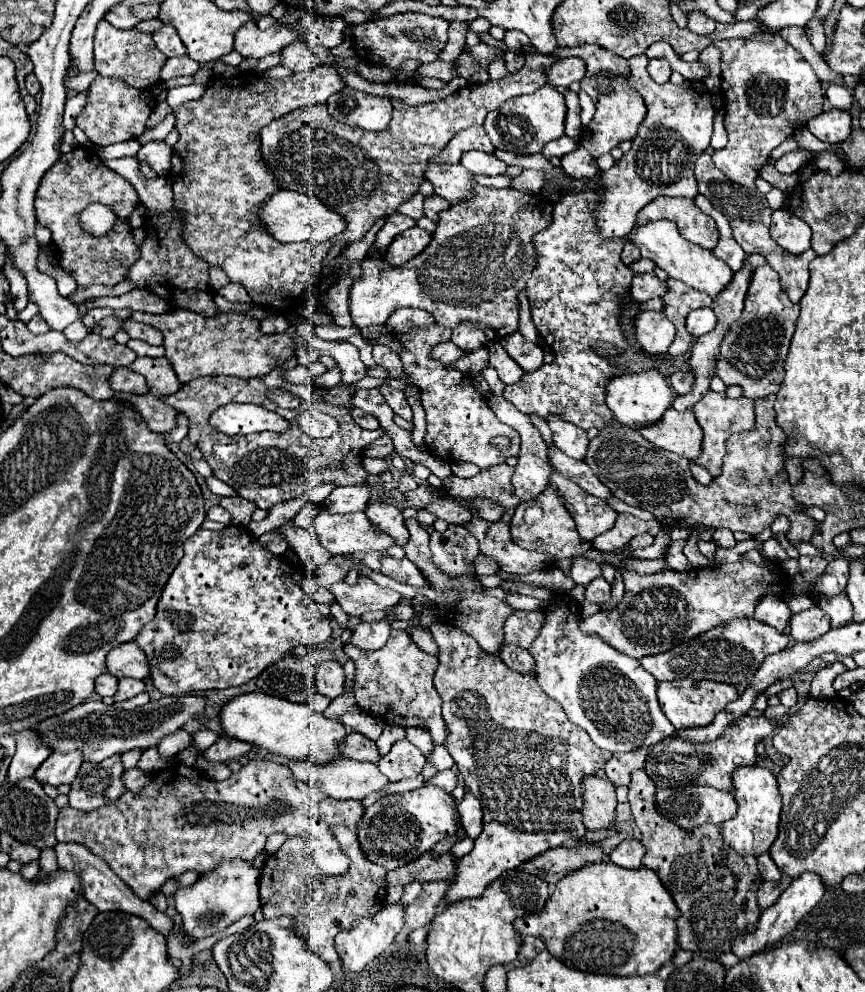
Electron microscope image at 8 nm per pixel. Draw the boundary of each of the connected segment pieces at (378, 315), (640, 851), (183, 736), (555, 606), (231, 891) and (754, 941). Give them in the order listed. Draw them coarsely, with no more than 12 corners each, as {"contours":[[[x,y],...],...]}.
{"contours":[[[477,186],[403,266],[365,260],[359,328],[399,308],[489,340],[553,222],[543,194]],[[623,840],[609,860],[623,868],[641,868],[645,848],[639,840]],[[179,728],[157,744],[161,756],[173,758],[191,744],[191,732]],[[567,594],[529,648],[541,690],[595,746],[669,738],[657,680],[581,632]],[[221,864],[179,888],[193,938],[223,932],[259,906],[259,872]],[[817,874],[791,882],[763,910],[753,934],[739,938],[739,958],[779,942],[823,898]]]}

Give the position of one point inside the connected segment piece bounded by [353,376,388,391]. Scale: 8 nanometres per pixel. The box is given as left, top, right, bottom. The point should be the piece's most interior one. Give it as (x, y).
(368, 382)

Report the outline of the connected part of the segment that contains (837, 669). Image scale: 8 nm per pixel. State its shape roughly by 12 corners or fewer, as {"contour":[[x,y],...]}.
{"contour":[[843,662],[819,668],[811,682],[811,696],[835,698],[833,680],[847,670]]}

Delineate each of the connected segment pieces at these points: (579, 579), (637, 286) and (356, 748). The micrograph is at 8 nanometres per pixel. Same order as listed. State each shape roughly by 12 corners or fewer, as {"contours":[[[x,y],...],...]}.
{"contours":[[[585,556],[573,560],[569,576],[575,584],[587,586],[601,566]],[[635,274],[629,294],[645,302],[663,296],[665,282],[651,274]],[[351,732],[341,754],[345,758],[379,762],[373,740]]]}

